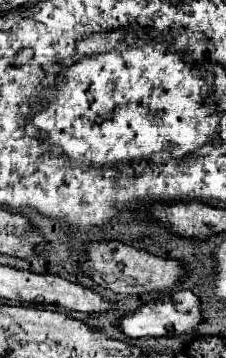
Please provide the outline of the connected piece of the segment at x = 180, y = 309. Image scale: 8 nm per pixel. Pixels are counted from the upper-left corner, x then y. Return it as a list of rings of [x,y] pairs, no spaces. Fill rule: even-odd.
[[[176,291],[168,293],[158,301],[144,303],[134,313],[124,315],[118,321],[118,329],[128,337],[166,337],[172,333],[190,333],[202,321],[200,299],[192,291]]]

